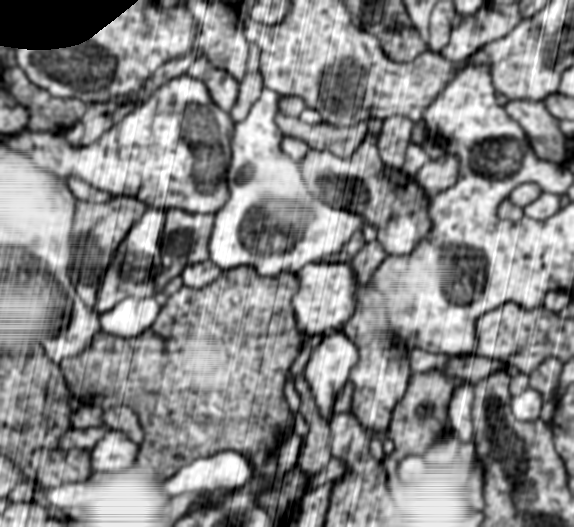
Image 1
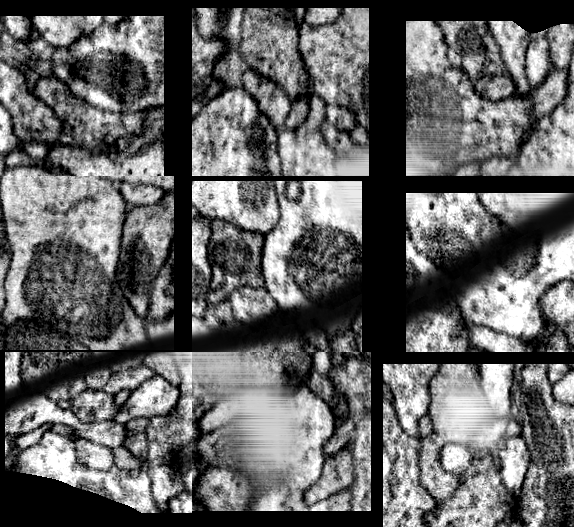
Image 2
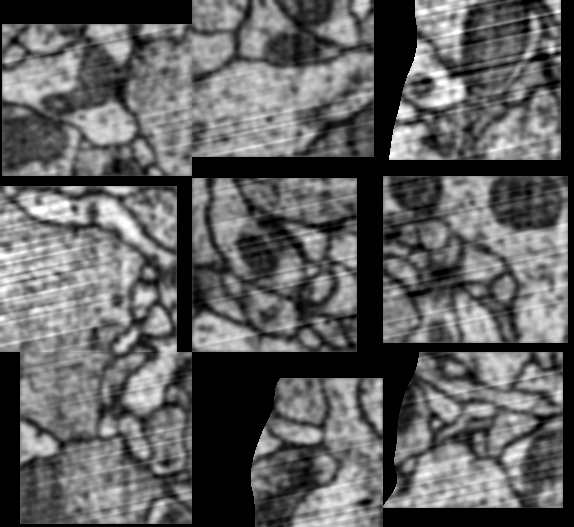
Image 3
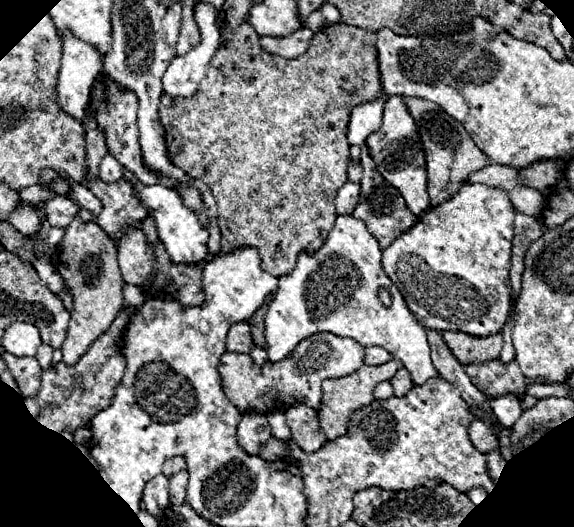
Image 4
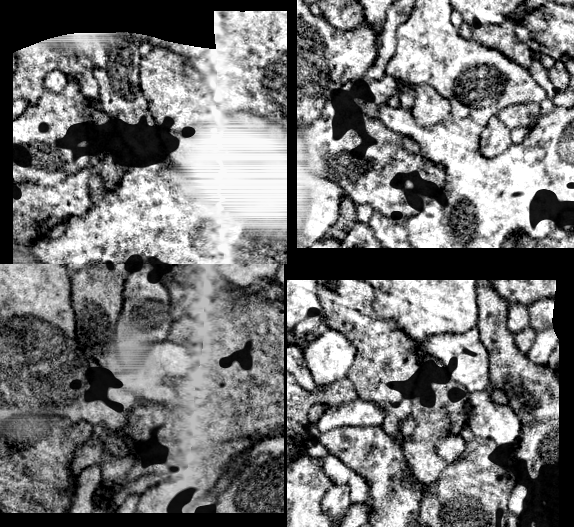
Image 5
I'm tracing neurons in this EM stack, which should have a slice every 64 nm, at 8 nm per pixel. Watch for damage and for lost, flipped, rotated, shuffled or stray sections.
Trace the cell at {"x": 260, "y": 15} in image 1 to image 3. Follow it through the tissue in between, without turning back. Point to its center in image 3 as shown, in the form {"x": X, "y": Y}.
{"x": 453, "y": 368}

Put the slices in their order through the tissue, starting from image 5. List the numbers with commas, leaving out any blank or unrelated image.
5, 2, 1, 4, 3

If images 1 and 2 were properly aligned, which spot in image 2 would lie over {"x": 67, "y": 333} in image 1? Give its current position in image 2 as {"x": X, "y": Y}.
{"x": 113, "y": 334}

